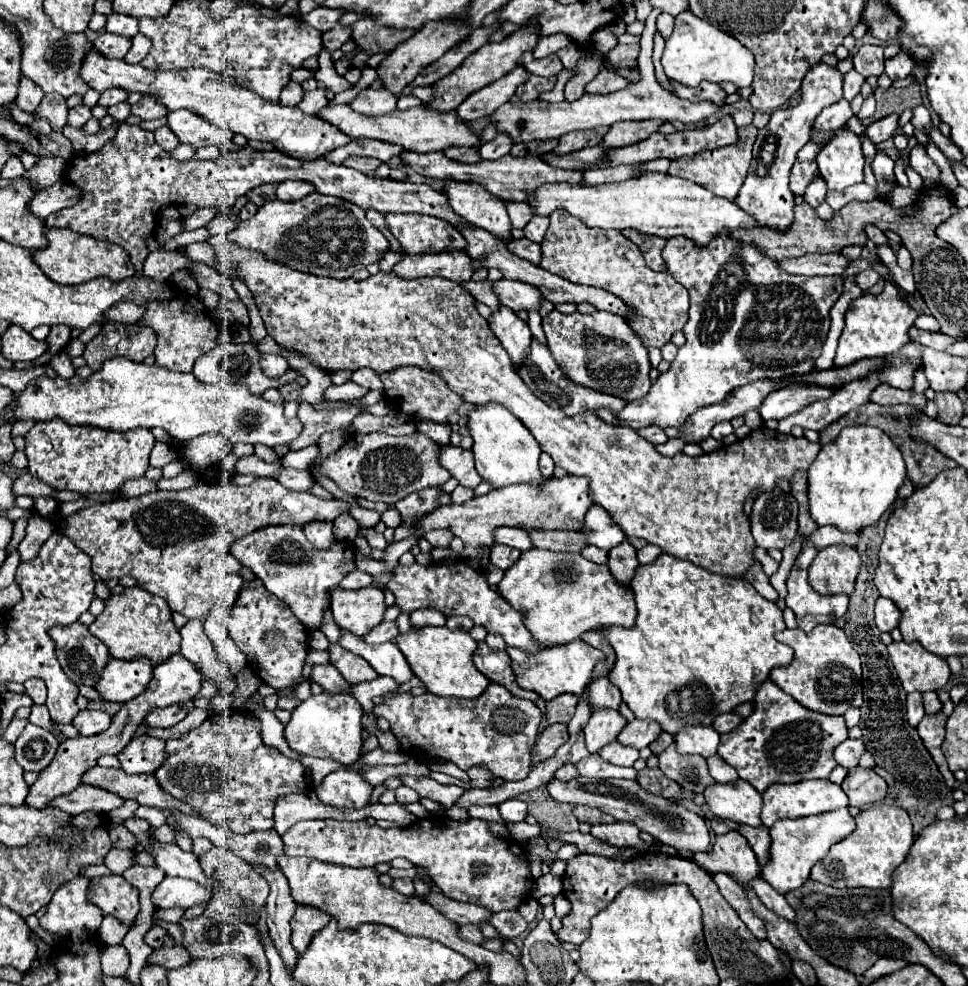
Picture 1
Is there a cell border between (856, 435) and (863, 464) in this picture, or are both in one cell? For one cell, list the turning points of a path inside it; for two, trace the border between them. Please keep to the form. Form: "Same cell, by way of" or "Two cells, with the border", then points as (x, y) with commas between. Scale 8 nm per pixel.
Same cell, by way of (853, 453)

